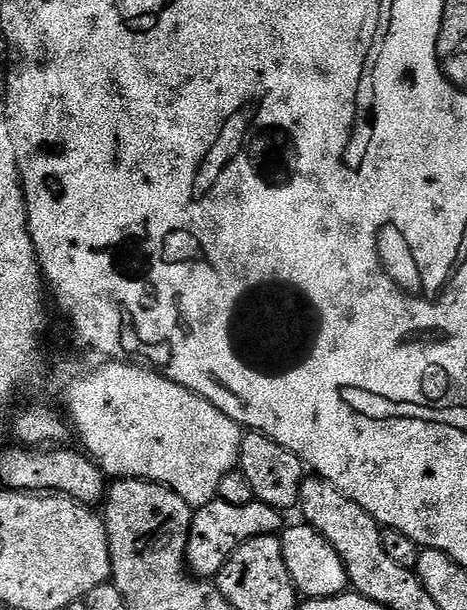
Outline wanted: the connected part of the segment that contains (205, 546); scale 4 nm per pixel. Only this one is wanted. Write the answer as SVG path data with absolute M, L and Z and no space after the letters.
M214 499L190 517L190 533L186 547L186 567L195 577L216 578L220 570L232 558L232 554L244 542L261 536L278 536L284 527L283 513L258 500L248 506L228 506L228 502Z

